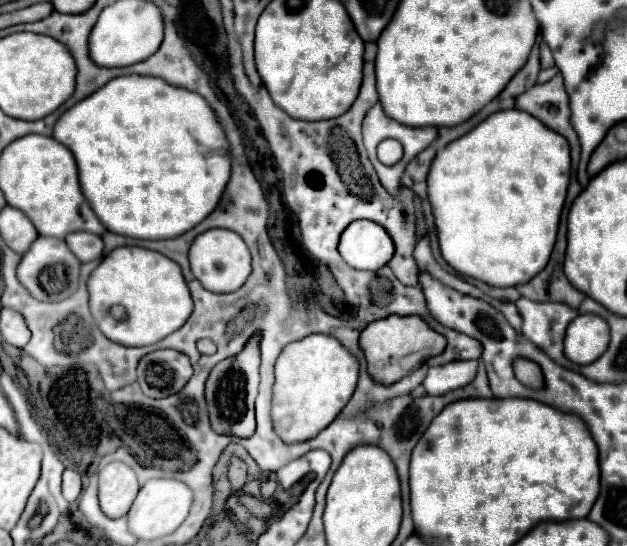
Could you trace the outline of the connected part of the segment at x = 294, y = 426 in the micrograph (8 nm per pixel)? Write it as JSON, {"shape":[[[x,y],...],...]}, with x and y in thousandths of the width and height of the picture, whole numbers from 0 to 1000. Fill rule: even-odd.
{"shape":[[[496,612],[451,637],[439,663],[432,769],[442,799],[458,813],[506,799],[557,736],[573,685],[573,663],[531,615]]]}

